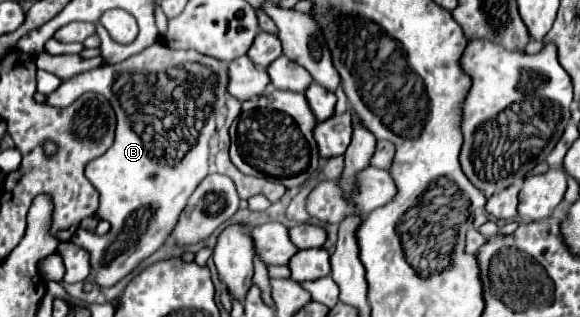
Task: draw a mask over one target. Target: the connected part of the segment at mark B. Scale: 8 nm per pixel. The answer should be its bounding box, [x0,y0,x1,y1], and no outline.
[45,43,227,287]

